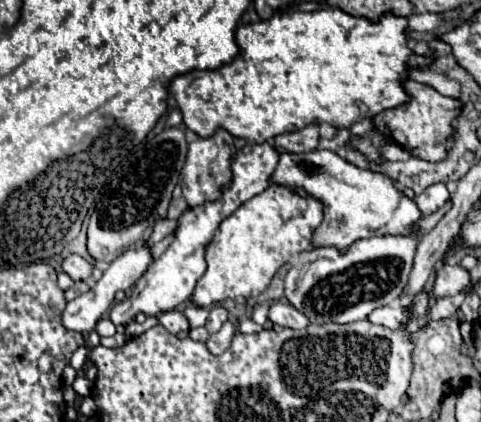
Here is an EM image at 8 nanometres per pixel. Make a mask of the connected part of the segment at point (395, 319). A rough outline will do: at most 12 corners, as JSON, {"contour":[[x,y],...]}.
{"contour":[[378,307],[368,321],[388,329],[406,323],[400,307]]}

